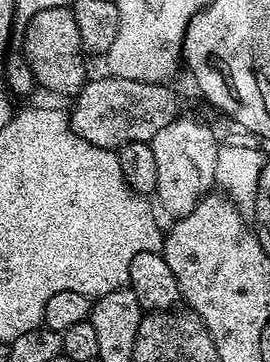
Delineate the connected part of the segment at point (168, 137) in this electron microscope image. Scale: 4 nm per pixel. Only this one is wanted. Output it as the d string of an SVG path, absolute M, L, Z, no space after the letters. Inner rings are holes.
M178 116L165 128L155 132L151 143L155 152L156 205L173 214L174 219L187 216L199 204L199 200L210 193L215 186L215 160L219 141L209 126L193 118Z

